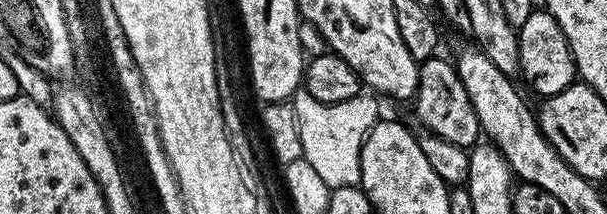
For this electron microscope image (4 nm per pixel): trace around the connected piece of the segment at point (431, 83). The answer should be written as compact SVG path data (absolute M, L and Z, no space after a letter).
M434 55L420 62L416 101L417 117L424 128L447 139L447 143L455 143L466 150L478 144L482 136L481 124L475 115L475 107L471 107L471 99L467 99L467 87L463 87L456 64L452 60L444 61L441 55Z

